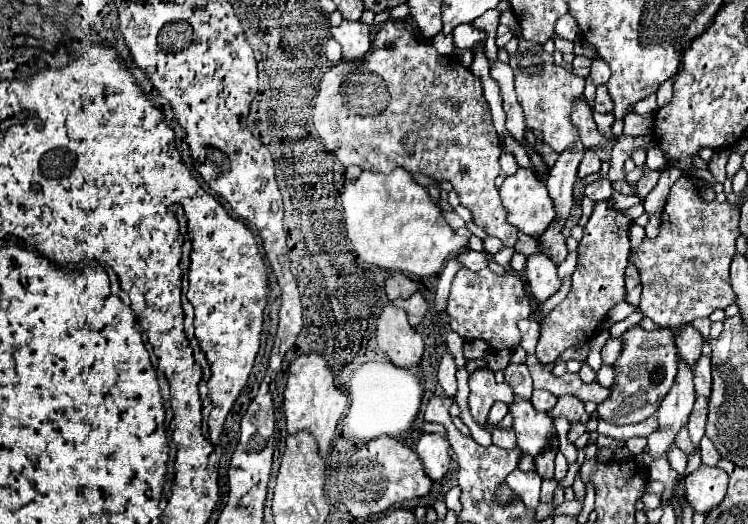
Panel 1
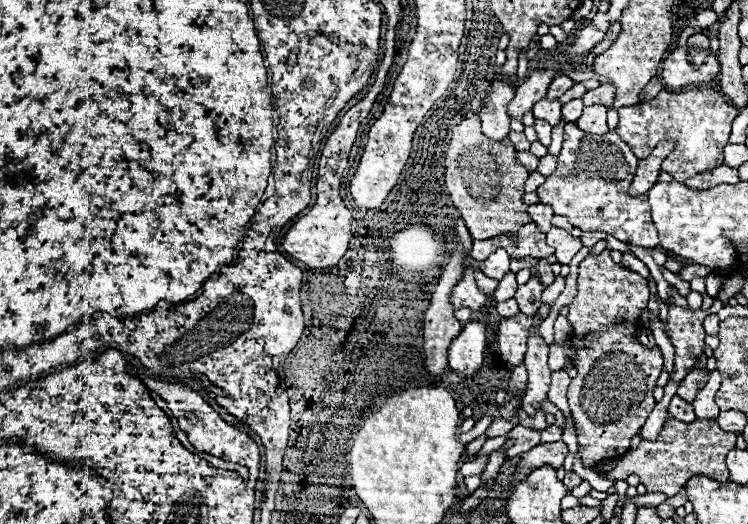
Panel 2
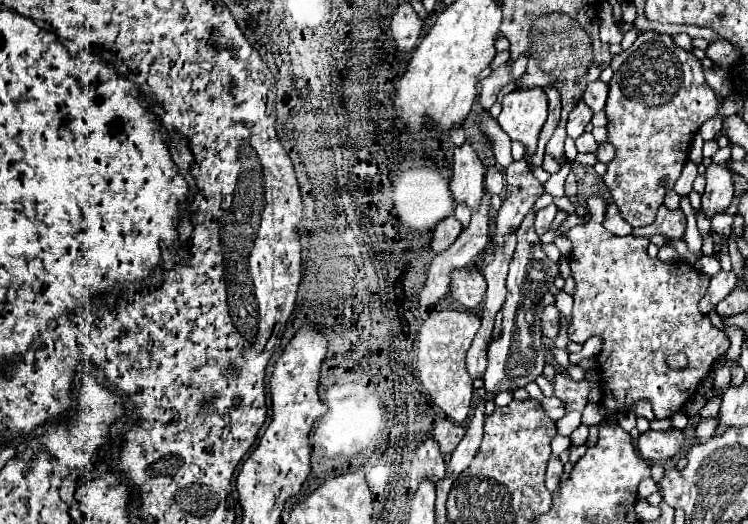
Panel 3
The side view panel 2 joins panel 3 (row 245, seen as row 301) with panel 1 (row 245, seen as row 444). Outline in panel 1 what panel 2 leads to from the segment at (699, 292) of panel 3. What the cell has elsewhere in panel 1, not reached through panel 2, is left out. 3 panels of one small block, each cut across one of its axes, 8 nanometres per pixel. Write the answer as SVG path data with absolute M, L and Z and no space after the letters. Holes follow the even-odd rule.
M608 200L596 202L596 208L594 208L590 220L584 226L584 238L580 240L580 246L578 246L578 266L572 276L572 288L570 288L568 296L540 322L540 340L536 346L536 356L542 364L556 362L566 348L588 342L594 336L598 322L608 314L608 310L624 300L624 296L626 296L624 270L628 266L628 254L630 254L630 238L628 238L630 224L632 224L632 220L624 212L610 208Z

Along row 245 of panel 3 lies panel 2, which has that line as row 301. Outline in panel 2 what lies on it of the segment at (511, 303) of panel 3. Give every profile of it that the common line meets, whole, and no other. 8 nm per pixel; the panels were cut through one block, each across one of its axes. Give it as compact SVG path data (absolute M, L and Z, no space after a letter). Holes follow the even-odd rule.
M530 278L524 286L518 286L516 290L516 302L520 306L520 312L526 316L534 316L540 308L540 296L544 292L544 286L538 278Z

